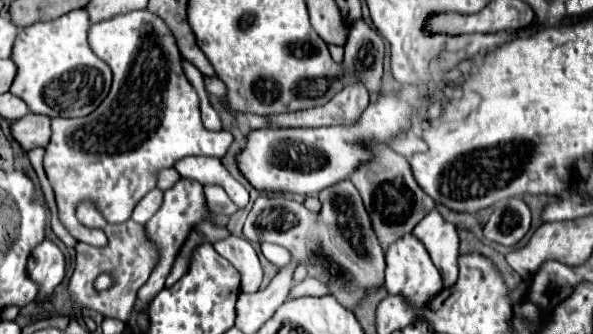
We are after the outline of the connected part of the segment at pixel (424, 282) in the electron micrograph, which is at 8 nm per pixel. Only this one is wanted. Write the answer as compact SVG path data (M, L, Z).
M412 233L403 235L399 241L395 241L389 247L385 261L387 261L385 285L387 285L389 295L405 295L413 307L427 305L429 299L435 297L443 289L439 269L431 261L431 257L429 257L427 249L423 247L423 243L419 243L419 239Z

